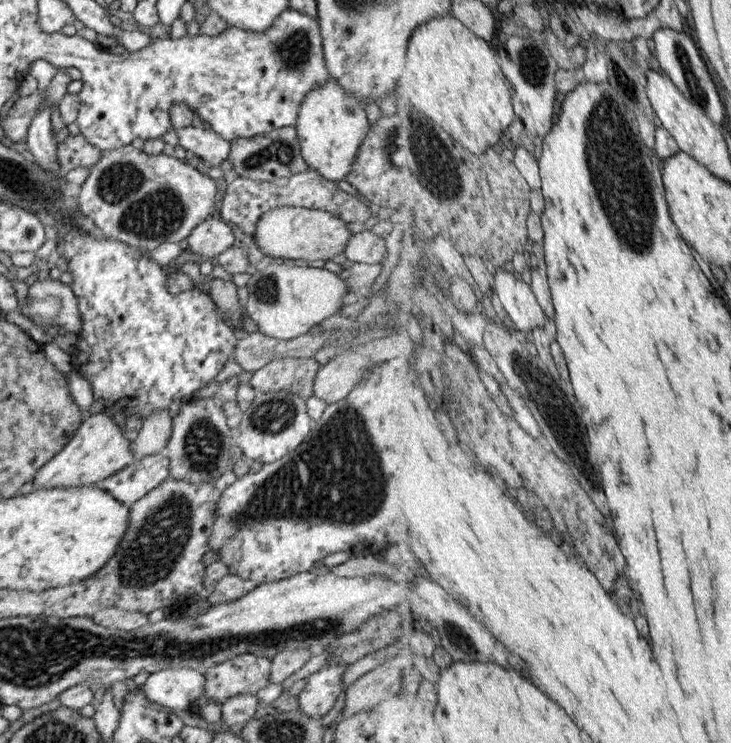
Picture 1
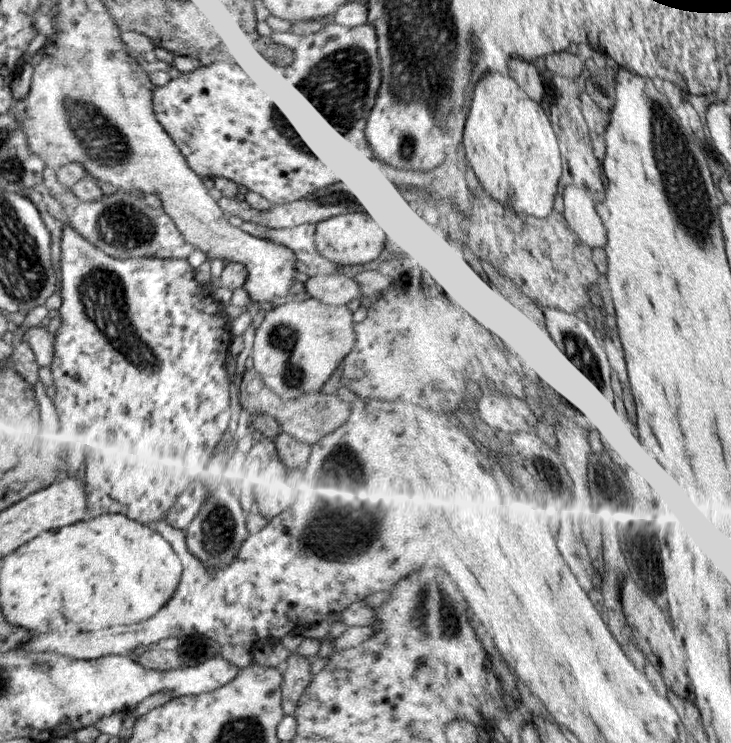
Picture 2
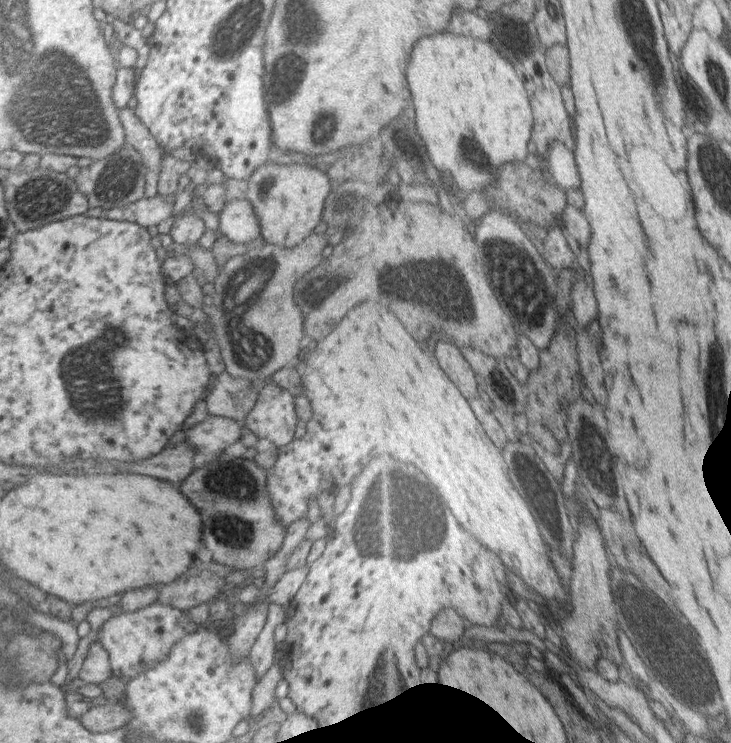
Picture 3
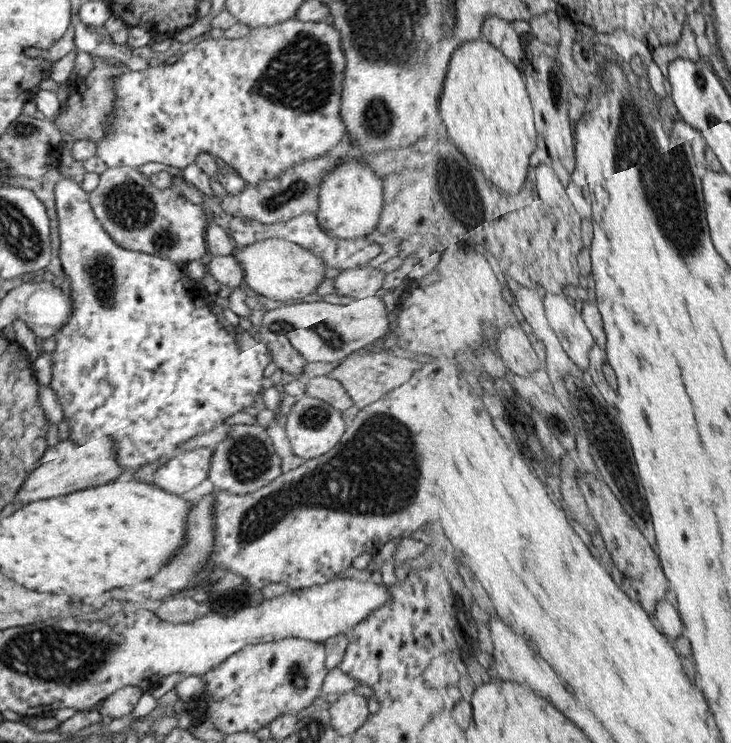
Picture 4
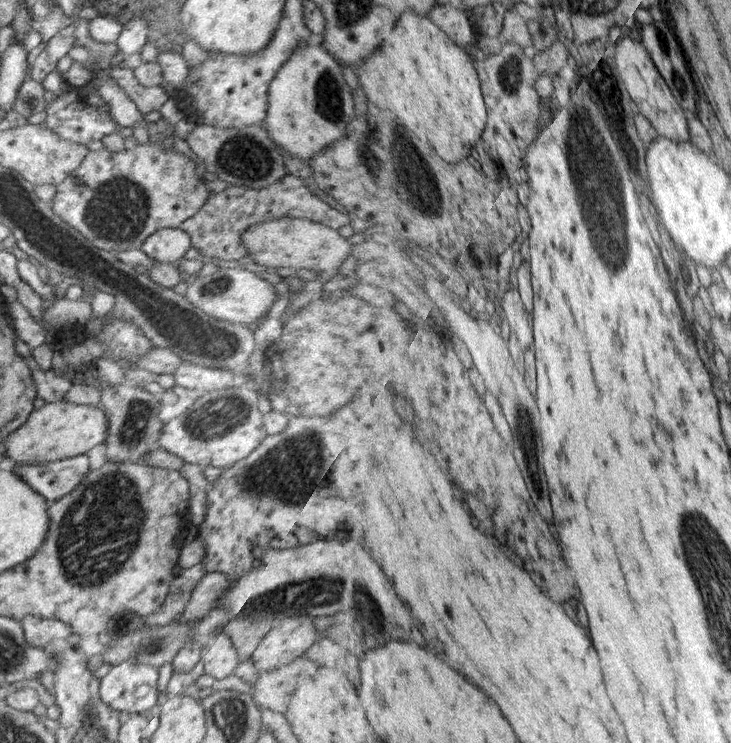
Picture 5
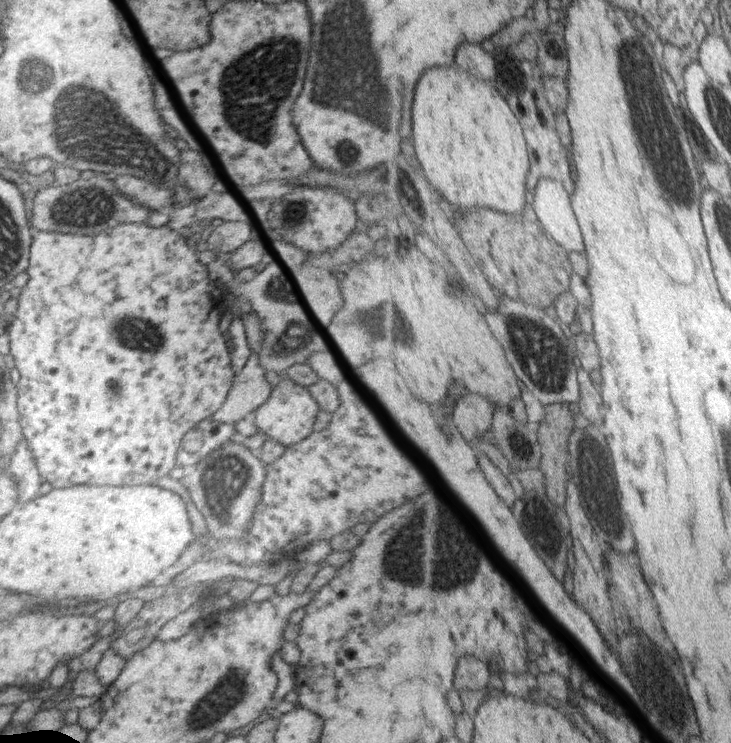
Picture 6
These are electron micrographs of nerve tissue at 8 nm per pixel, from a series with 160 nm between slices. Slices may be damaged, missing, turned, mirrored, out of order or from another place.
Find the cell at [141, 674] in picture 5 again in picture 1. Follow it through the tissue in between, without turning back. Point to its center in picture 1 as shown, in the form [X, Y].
[173, 689]

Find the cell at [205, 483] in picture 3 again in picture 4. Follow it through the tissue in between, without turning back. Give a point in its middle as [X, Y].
[243, 461]

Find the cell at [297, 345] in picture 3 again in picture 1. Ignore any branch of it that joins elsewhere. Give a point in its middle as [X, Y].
[286, 301]

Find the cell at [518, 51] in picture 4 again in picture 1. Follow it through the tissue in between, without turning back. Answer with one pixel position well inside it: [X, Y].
[478, 17]

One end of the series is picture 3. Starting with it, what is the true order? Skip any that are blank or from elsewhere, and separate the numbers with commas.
3, 6, 2, 4, 1, 5

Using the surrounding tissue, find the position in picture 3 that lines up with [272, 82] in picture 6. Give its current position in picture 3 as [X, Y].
[240, 30]

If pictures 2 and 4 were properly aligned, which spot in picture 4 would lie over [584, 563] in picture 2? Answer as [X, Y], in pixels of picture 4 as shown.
[581, 511]

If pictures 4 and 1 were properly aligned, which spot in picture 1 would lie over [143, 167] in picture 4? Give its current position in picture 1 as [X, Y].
[126, 149]

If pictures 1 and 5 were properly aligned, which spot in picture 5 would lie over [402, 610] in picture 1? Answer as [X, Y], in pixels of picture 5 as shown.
[345, 597]

